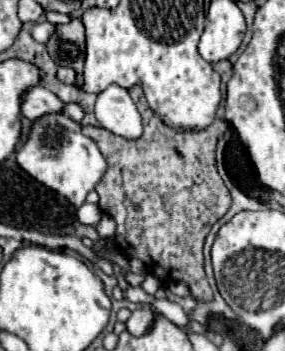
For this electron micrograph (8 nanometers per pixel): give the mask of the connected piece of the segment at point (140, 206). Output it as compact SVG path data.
M133 86L129 94L135 98L139 114L143 118L143 136L137 140L125 140L99 126L83 126L81 132L89 136L107 160L107 172L97 184L99 208L109 214L117 224L117 244L127 258L137 258L145 264L149 274L157 274L161 280L177 280L189 286L195 300L213 300L205 268L203 268L203 242L211 226L225 216L231 206L231 196L215 166L217 140L227 132L223 104L217 110L217 118L203 130L175 130L149 108L143 90Z

